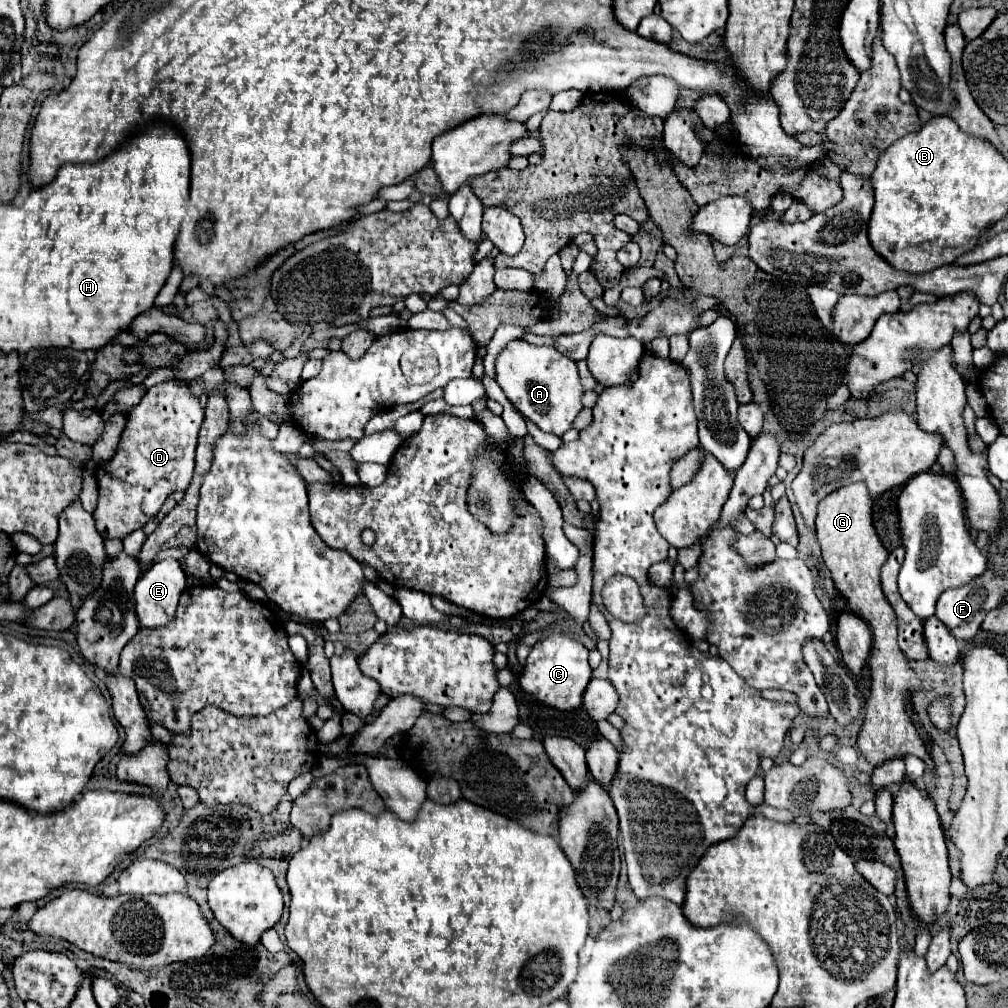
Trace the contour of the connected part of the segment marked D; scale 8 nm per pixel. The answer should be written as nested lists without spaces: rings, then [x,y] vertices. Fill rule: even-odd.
[[[169,379],[151,387],[145,393],[141,403],[131,411],[131,415],[127,415],[127,423],[121,433],[121,441],[115,455],[109,461],[99,463],[95,469],[99,503],[97,509],[93,511],[93,517],[97,523],[97,531],[105,539],[123,539],[131,531],[141,529],[151,517],[159,513],[161,505],[171,493],[187,489],[195,471],[195,447],[201,423],[203,423],[203,407],[199,403],[199,397],[185,381]]]

